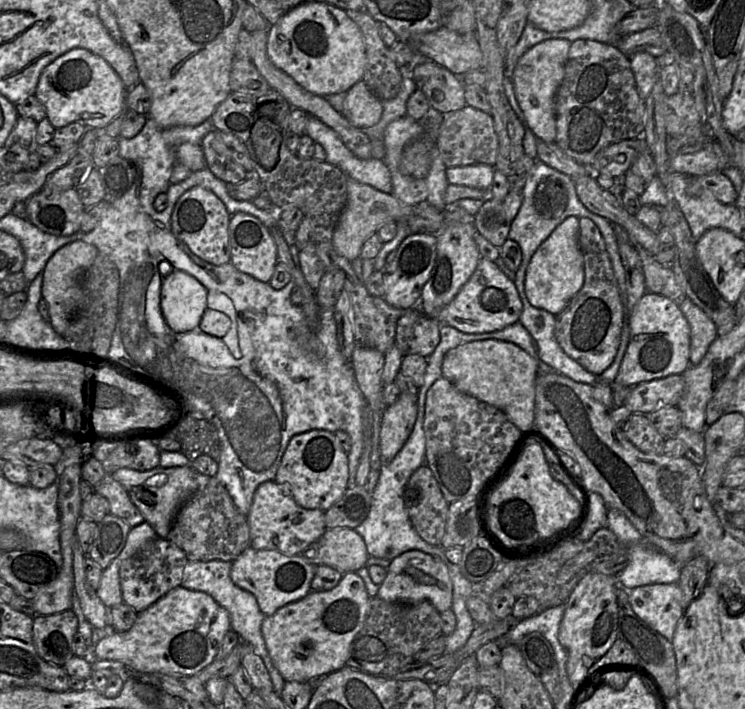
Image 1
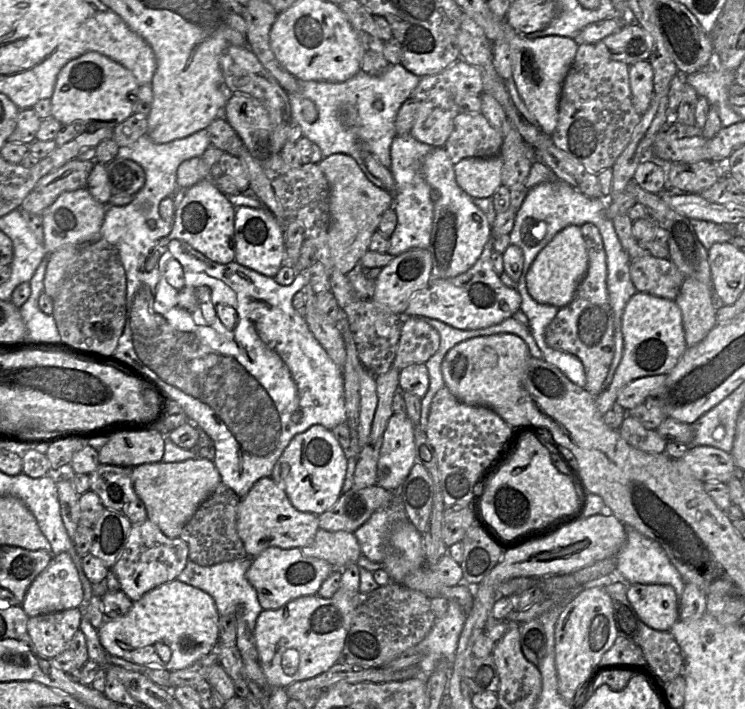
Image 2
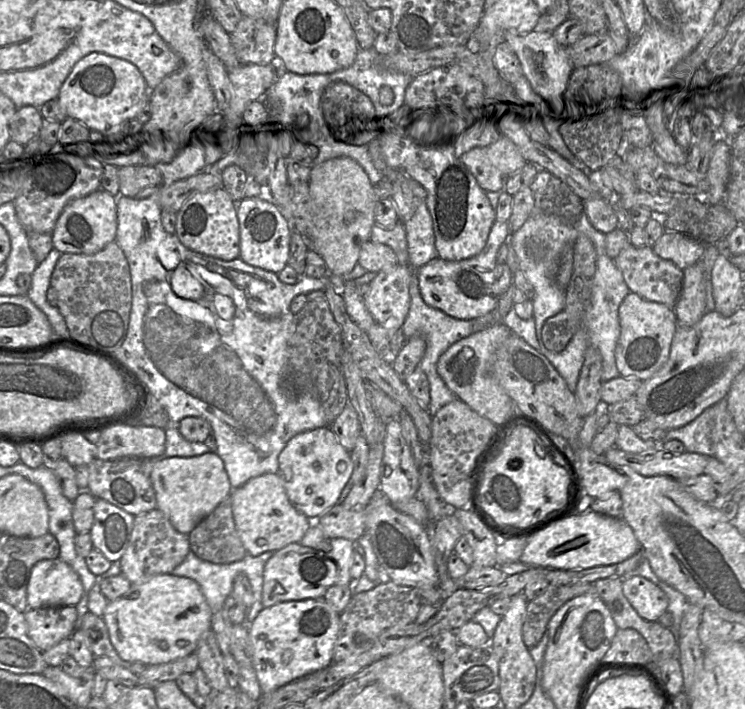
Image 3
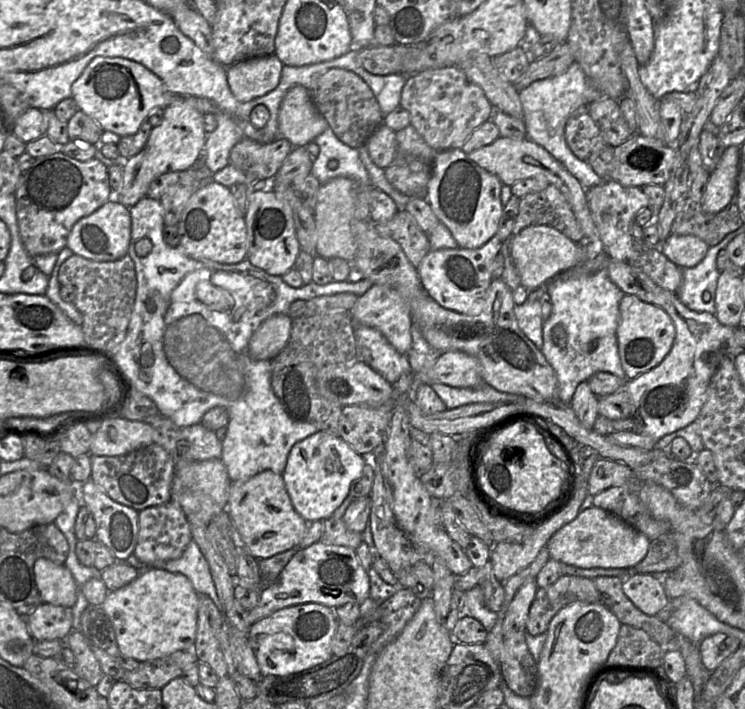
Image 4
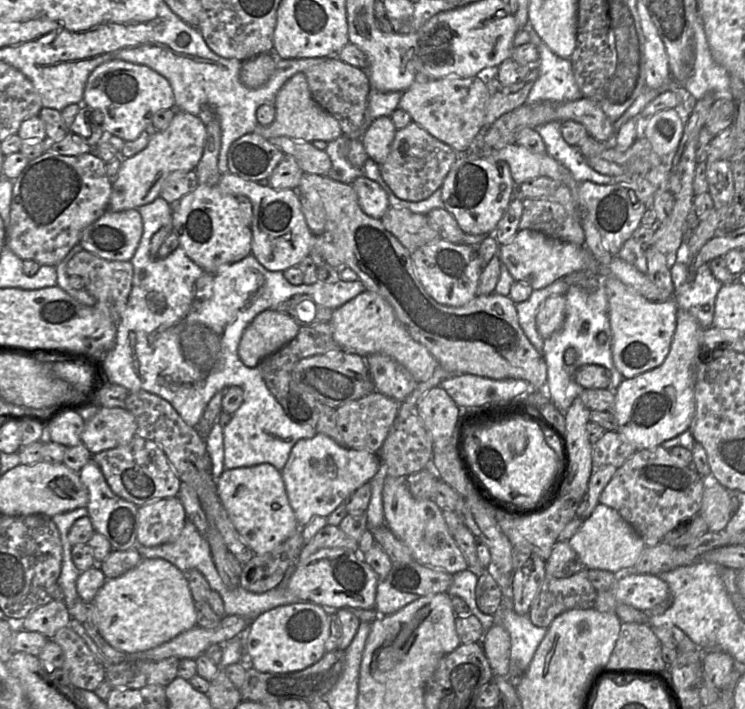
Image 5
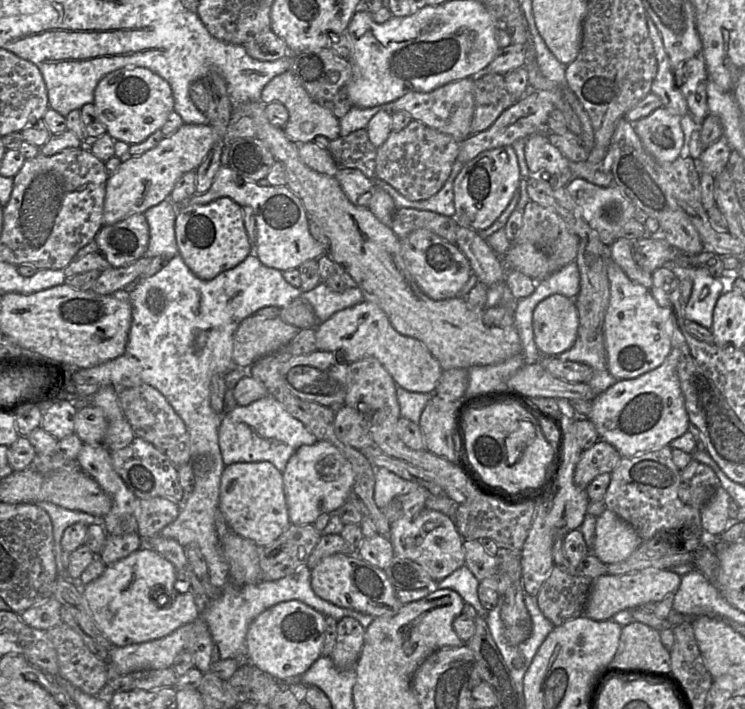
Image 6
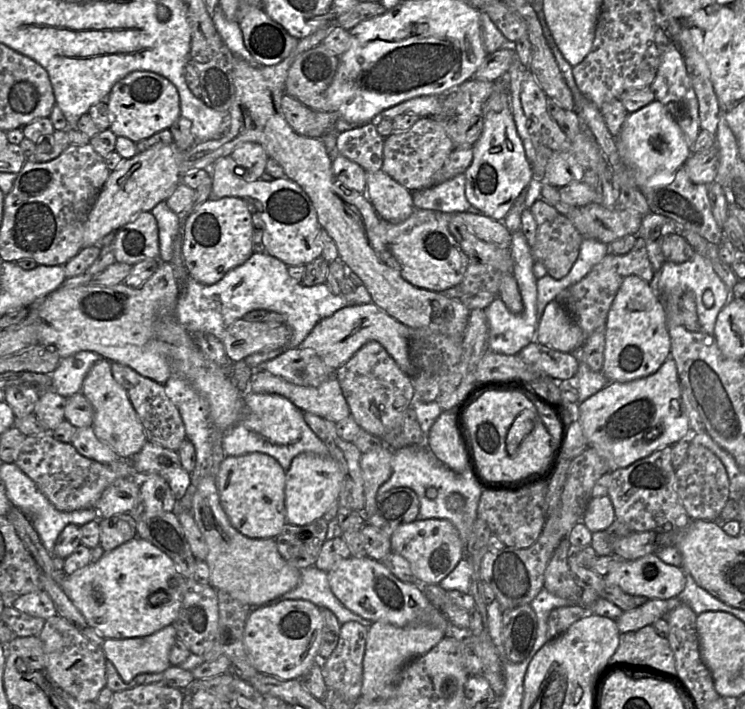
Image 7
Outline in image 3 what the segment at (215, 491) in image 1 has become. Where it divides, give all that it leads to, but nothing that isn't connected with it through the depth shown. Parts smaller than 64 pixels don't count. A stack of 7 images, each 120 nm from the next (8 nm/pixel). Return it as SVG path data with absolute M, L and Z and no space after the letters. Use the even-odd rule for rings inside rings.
M226 497L187 535L189 549L199 559L231 564L247 554L236 530L231 497Z

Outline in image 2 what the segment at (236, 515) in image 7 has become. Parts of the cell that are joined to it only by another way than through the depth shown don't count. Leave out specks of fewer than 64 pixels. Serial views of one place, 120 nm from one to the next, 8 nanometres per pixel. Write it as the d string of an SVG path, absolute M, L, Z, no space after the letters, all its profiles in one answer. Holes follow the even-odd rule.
M271 477L257 480L237 507L237 532L248 557L254 558L270 547L301 548L309 543L319 529L318 516L300 512L290 503L284 490Z

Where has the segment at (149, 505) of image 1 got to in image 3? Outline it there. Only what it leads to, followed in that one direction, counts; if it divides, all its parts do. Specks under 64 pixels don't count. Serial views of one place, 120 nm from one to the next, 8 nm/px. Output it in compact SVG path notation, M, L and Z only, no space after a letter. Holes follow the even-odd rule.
M215 452L192 457L160 457L155 461L150 480L155 492L156 508L165 514L179 533L185 535L232 491L223 461Z

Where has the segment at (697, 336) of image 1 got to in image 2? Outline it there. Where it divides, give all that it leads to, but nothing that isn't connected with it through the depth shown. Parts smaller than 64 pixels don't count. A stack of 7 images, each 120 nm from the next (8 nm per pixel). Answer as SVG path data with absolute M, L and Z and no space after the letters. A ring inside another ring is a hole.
M684 278L674 301L682 314L686 345L695 346L717 324L712 303L712 285L693 278Z

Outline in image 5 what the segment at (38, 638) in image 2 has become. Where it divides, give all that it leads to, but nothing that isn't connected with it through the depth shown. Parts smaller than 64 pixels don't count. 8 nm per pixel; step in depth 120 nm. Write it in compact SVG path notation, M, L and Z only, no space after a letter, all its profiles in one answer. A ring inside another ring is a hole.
M56 599L32 611L16 626L27 631L38 632L52 639L59 629L69 625L71 619L64 601Z

